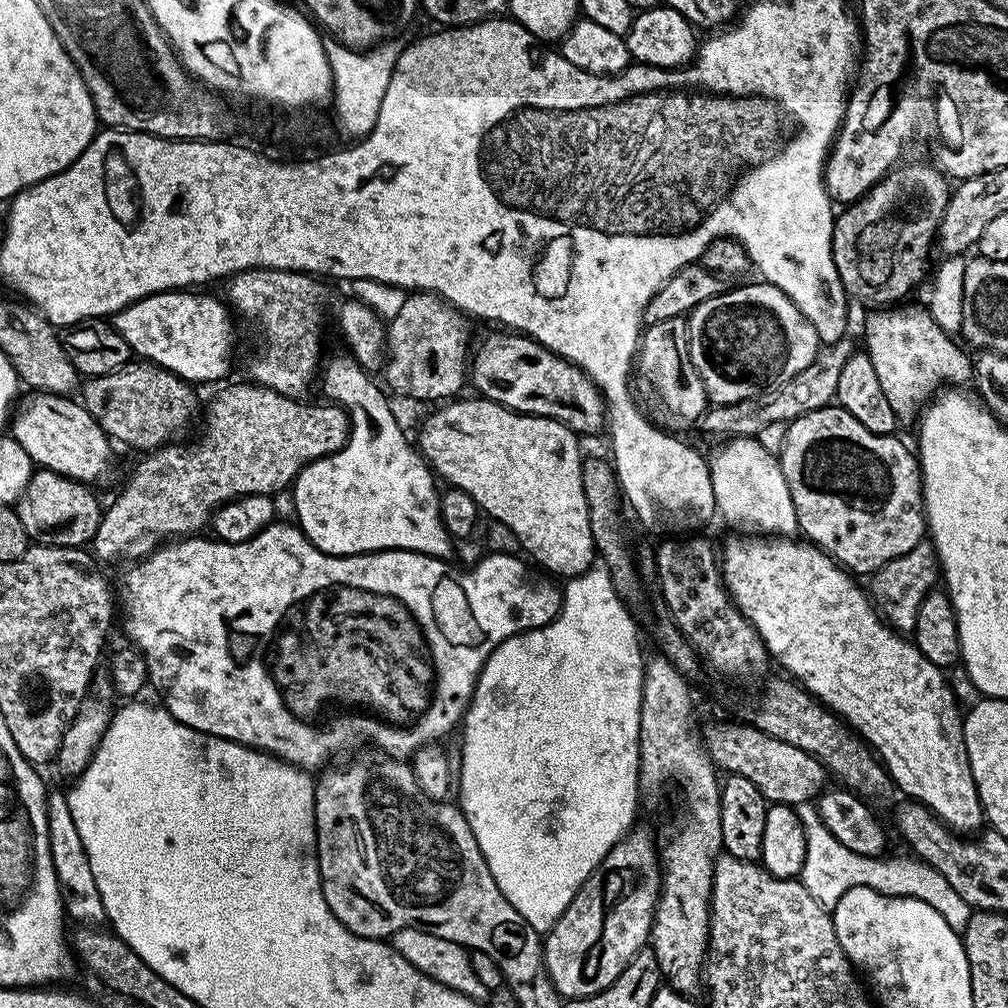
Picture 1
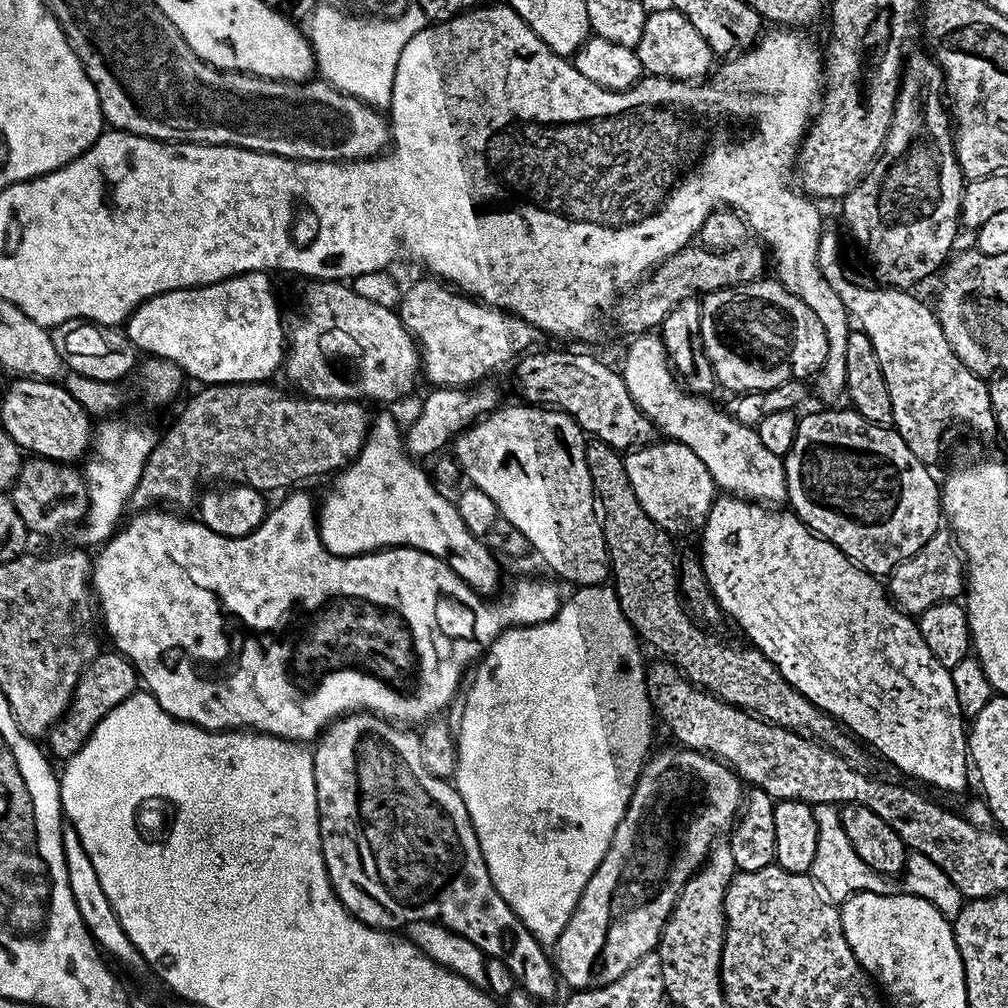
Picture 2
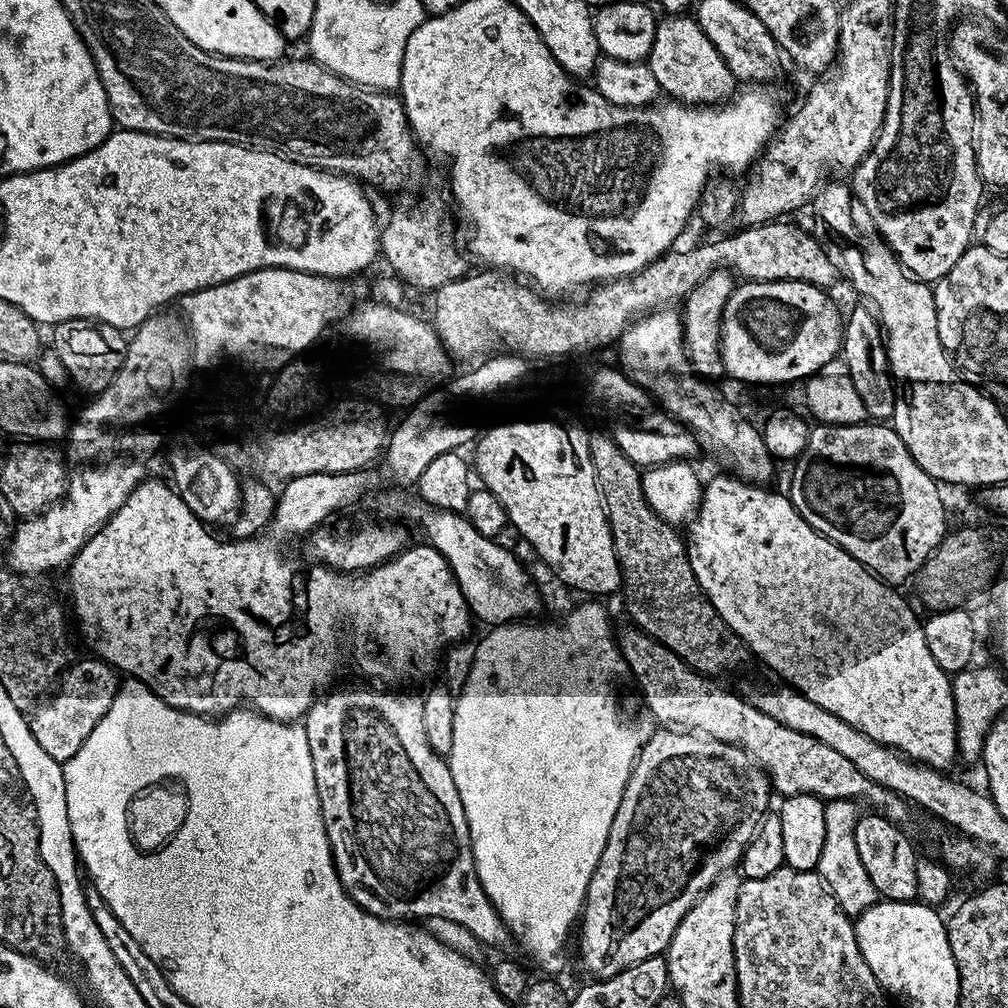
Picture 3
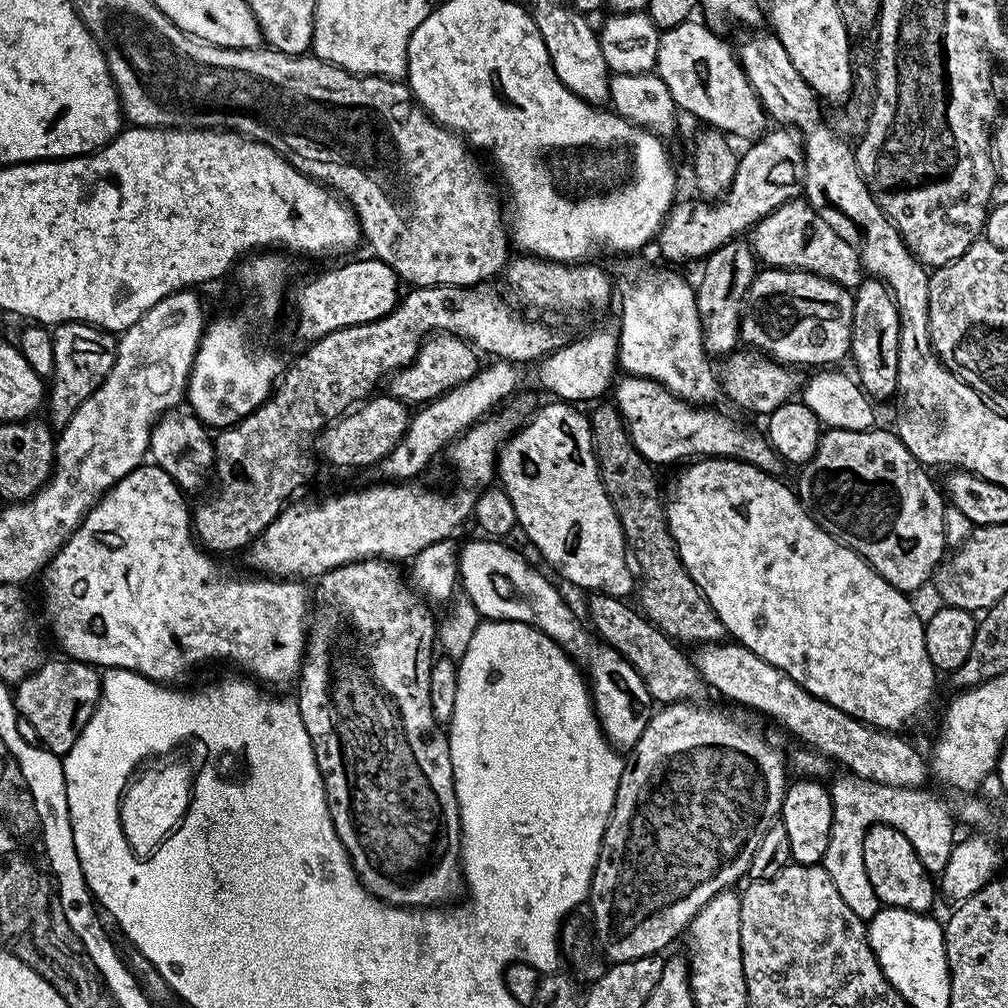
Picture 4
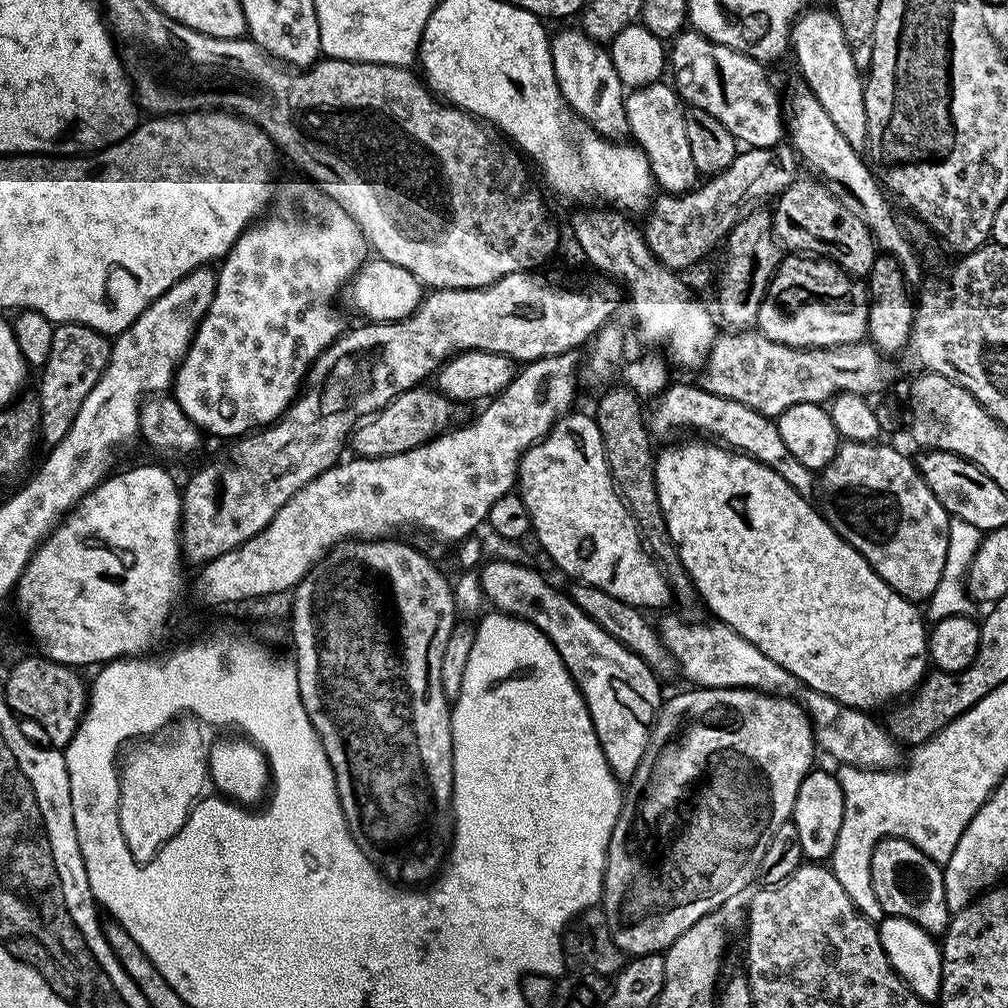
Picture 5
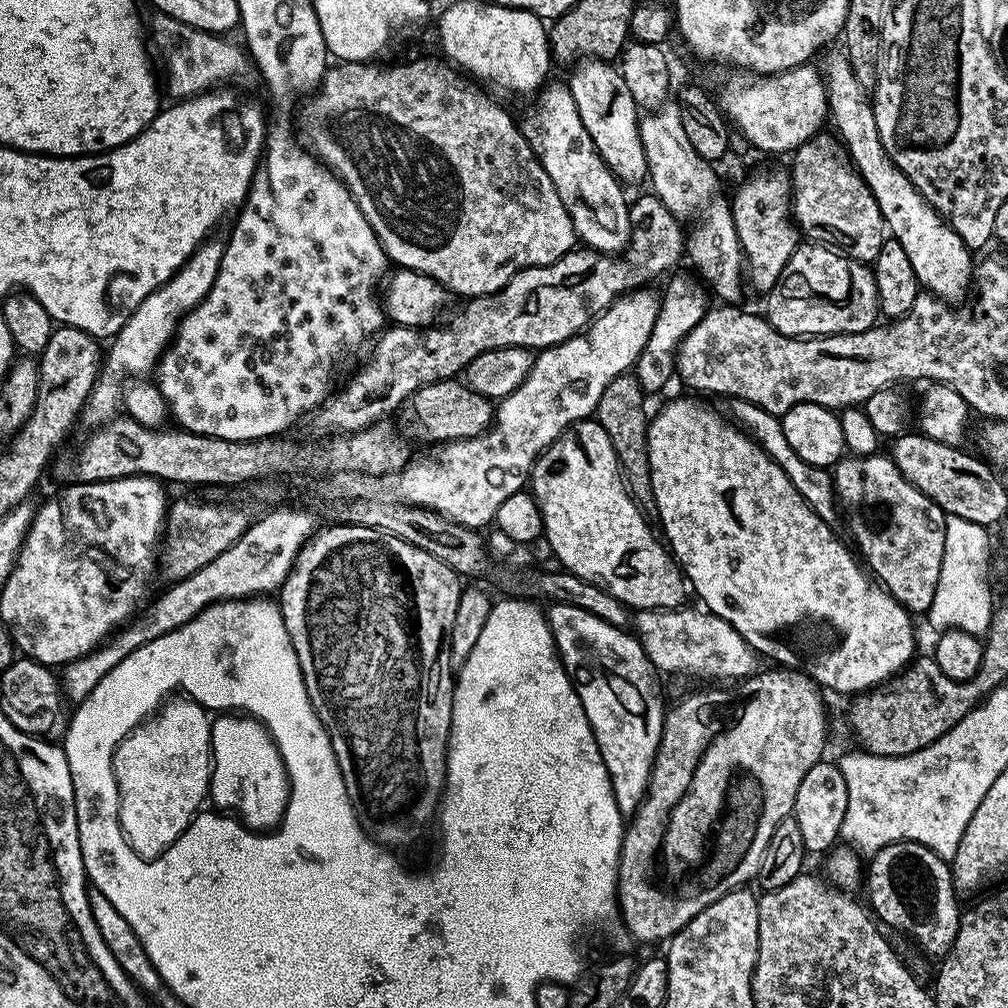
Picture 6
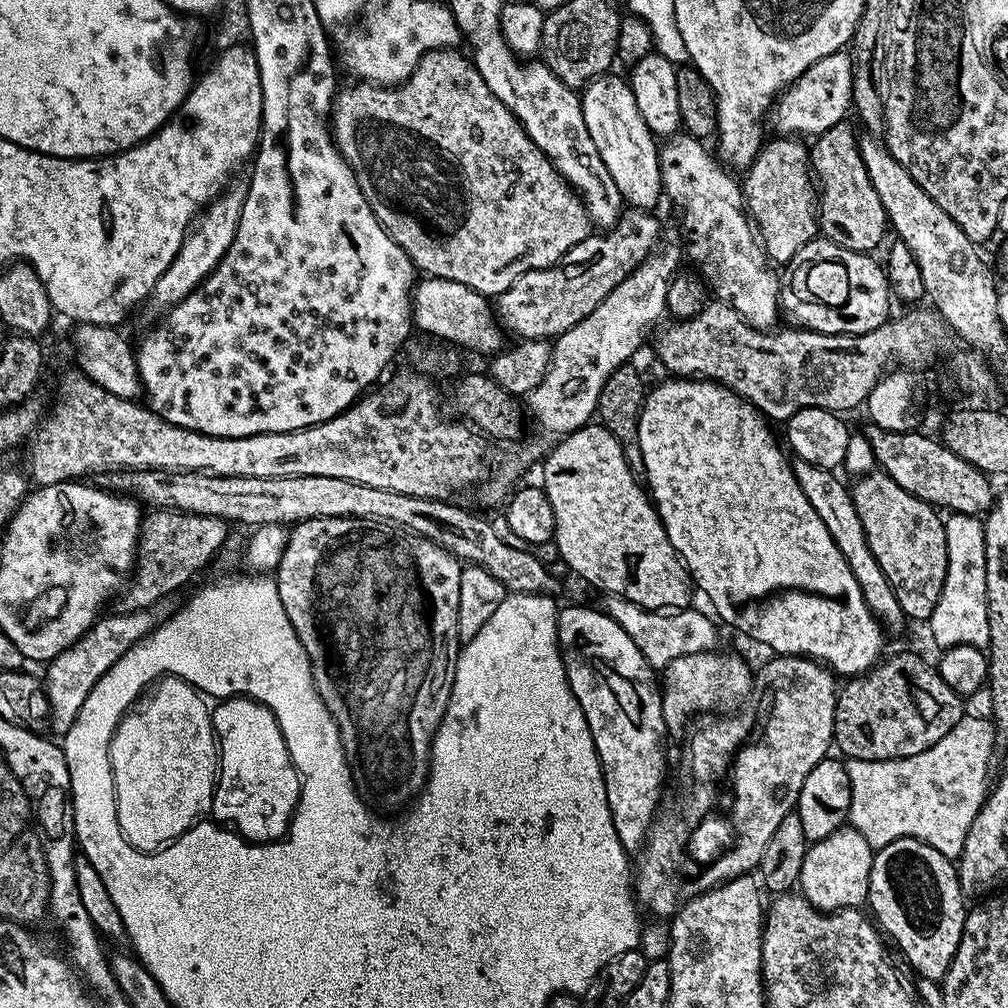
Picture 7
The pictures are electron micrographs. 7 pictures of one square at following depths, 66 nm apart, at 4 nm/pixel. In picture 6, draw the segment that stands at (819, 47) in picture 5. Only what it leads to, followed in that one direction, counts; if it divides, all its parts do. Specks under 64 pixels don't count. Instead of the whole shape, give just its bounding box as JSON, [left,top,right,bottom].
[822,51,974,302]

